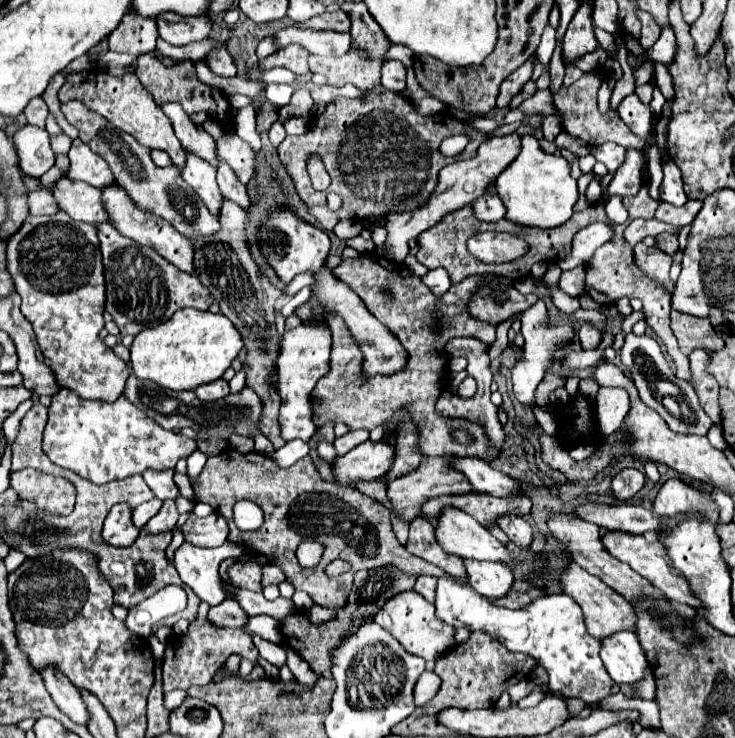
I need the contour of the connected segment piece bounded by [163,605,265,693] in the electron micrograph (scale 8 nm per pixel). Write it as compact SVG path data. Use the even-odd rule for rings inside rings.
M201 605L197 619L189 625L187 633L185 635L171 635L169 637L167 647L165 647L165 655L163 655L163 689L165 689L165 693L169 693L173 689L189 689L191 685L207 685L211 681L213 673L221 665L225 665L227 657L233 655L233 653L241 655L241 657L247 657L249 661L253 661L255 667L257 667L257 671L253 671L253 677L255 677L255 673L259 673L259 677L265 679L265 671L263 669L259 671L259 665L257 665L259 653L257 653L257 647L251 643L251 637L243 629L213 629L213 625L209 625L209 621L205 621L205 613L207 611L209 611L209 605Z

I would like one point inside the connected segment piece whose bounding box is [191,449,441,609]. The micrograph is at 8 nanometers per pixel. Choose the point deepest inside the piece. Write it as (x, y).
(297, 504)

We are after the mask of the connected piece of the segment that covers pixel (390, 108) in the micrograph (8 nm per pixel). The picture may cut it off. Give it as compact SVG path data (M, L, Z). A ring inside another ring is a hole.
M383 91L381 95L367 95L365 99L345 99L337 97L333 103L327 105L323 115L317 115L311 125L309 133L301 137L285 137L279 145L277 153L281 163L285 165L289 177L293 179L299 197L309 207L311 215L321 223L325 231L331 231L339 219L367 219L371 215L389 215L389 213L403 213L409 209L419 207L437 185L439 171L455 161L457 157L445 157L439 151L439 143L445 137L469 133L469 145L457 155L459 159L473 157L477 147L485 141L485 135L475 131L463 121L451 119L445 123L437 117L423 117L415 113L409 99ZM311 155L321 157L325 169L331 175L331 185L327 191L315 191L309 187L309 181L303 189L303 177L307 175L307 159ZM333 191L343 199L339 211L329 211L327 207L327 193Z

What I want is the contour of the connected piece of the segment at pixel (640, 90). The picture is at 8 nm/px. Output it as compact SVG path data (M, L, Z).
M647 81L647 83L643 83L643 85L637 85L637 89L635 89L635 93L637 93L637 97L645 103L645 105L649 105L649 101L651 101L651 95L653 95L653 89L655 89L657 85L655 85L655 81Z

